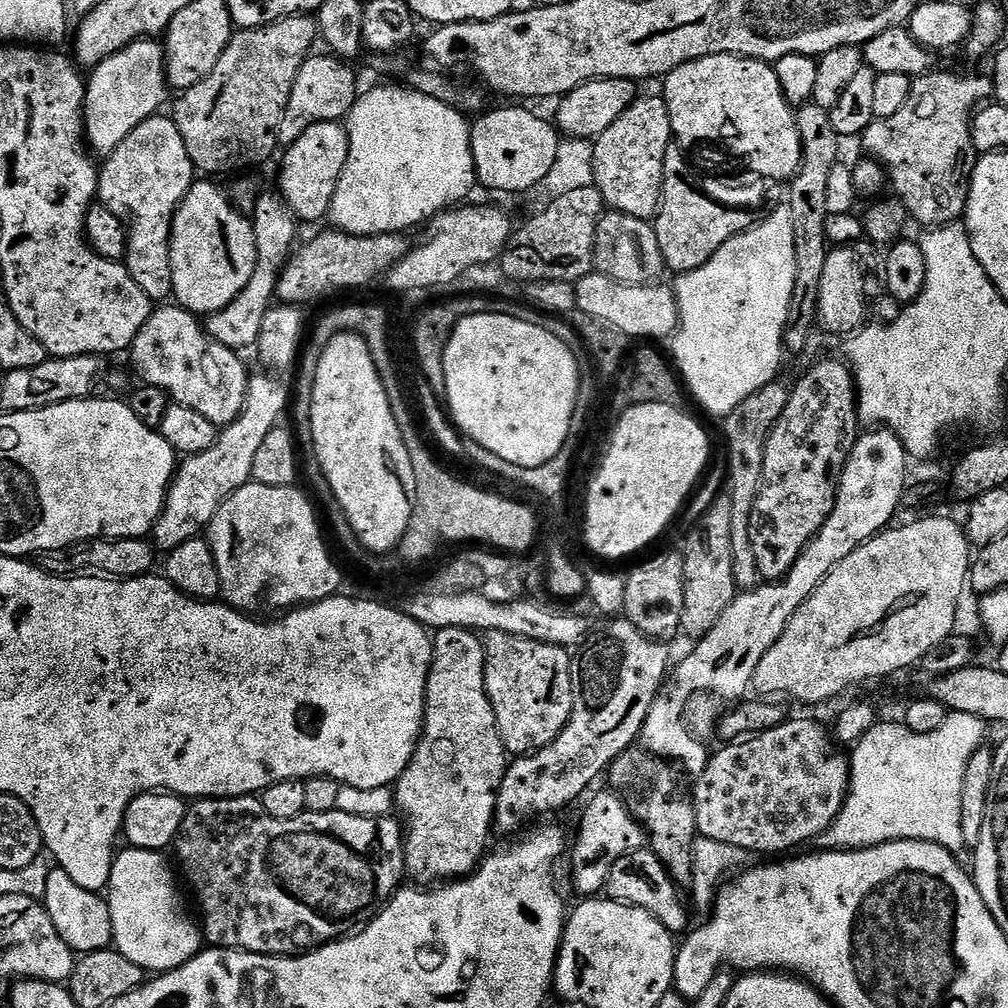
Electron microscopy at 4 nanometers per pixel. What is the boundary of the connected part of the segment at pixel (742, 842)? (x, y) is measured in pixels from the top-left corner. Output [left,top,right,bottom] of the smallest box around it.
[691,718,852,858]

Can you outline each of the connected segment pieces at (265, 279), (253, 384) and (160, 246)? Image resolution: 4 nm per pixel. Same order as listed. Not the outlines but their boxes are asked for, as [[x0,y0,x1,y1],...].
[[206,194,298,350],[150,375,290,553],[98,114,194,301]]

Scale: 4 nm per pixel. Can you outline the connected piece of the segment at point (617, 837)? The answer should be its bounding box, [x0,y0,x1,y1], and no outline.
[570,790,646,898]

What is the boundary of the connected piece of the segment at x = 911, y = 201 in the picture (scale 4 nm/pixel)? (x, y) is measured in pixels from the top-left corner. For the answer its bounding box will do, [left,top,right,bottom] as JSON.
[862,70,994,230]

